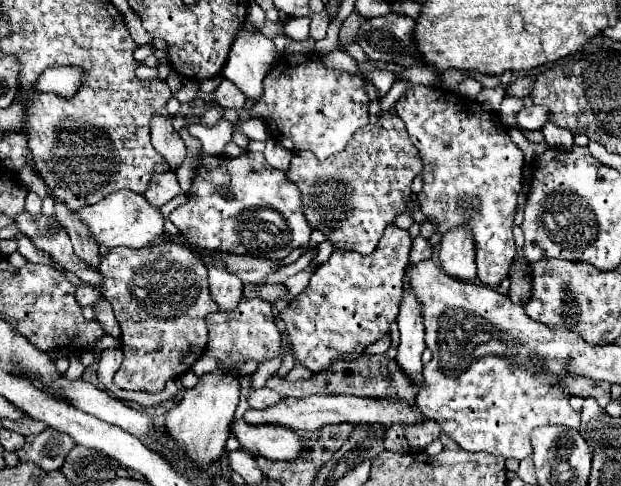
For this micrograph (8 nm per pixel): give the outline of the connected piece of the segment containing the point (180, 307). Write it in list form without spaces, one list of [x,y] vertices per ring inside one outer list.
[[[161,241],[159,245],[135,251],[135,259],[127,255],[105,255],[101,259],[99,271],[107,275],[107,283],[103,283],[101,293],[113,305],[113,313],[121,327],[121,347],[125,353],[125,359],[121,363],[121,369],[115,373],[113,383],[125,391],[161,391],[167,381],[179,379],[183,371],[191,369],[191,365],[203,355],[207,345],[205,317],[219,309],[209,291],[203,257],[185,243]]]

